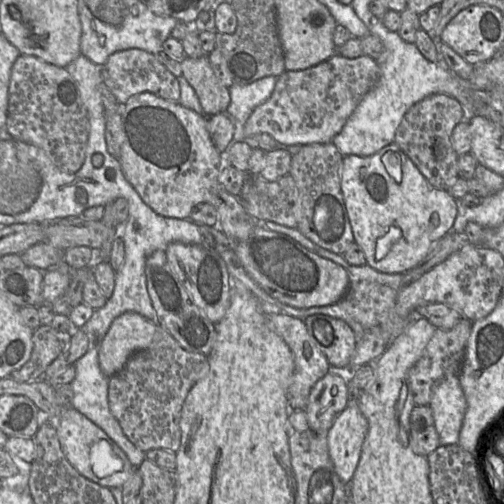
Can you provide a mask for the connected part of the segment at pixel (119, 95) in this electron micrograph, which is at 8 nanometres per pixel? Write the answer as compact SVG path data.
M130 48L111 54L102 66L103 83L112 92L118 103L124 105L134 95L149 92L171 102L180 101L178 79L150 52Z

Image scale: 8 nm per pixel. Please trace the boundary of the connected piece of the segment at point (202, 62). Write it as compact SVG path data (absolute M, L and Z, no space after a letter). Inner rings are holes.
M208 55L199 58L185 57L180 62L182 75L194 89L204 116L226 112L230 104L229 89L215 76Z

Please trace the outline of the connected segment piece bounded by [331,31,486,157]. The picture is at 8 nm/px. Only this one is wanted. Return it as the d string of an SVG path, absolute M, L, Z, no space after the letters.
M397 32L375 33L384 45L384 52L375 60L379 65L379 78L375 86L361 99L342 130L332 139L343 156L356 155L368 157L378 153L381 149L394 143L396 130L405 113L417 102L433 94L446 94L455 98L462 106L467 116L477 115L477 105L486 104L472 97L472 84L449 71L441 63L428 61L418 50L414 43L408 43L400 38Z

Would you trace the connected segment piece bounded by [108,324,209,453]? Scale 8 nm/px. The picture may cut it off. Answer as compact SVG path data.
M157 324L149 347L134 352L123 368L109 378L109 409L126 437L143 452L165 449L176 453L181 443L179 422L184 400L208 369L204 354L186 351Z

